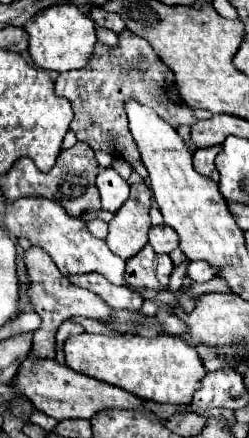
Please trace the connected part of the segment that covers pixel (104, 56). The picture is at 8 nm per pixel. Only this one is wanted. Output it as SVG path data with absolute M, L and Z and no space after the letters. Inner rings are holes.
M123 30L119 34L117 48L109 48L97 42L85 68L59 74L59 78L55 80L55 94L71 102L75 118L69 128L77 134L77 140L87 142L93 150L107 148L115 140L115 152L109 154L121 156L129 162L135 162L139 158L139 152L127 126L127 116L123 110L125 100L137 98L141 104L153 108L173 128L177 128L179 124L191 126L197 120L191 114L189 106L181 100L173 82L173 72L157 58L147 40L135 36L129 30Z

